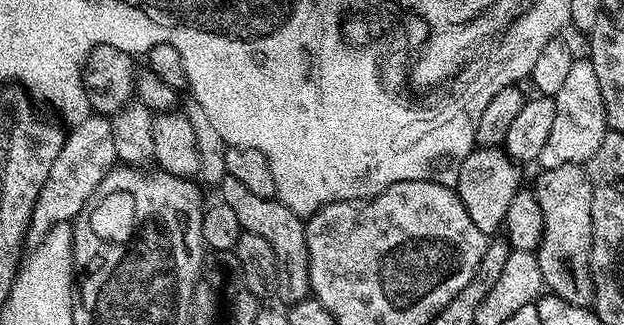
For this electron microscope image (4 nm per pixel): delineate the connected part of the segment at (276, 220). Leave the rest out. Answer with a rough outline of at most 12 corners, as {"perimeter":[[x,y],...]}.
{"perimeter":[[223,177],[220,200],[276,252],[276,295],[307,301],[303,219],[277,197]]}

